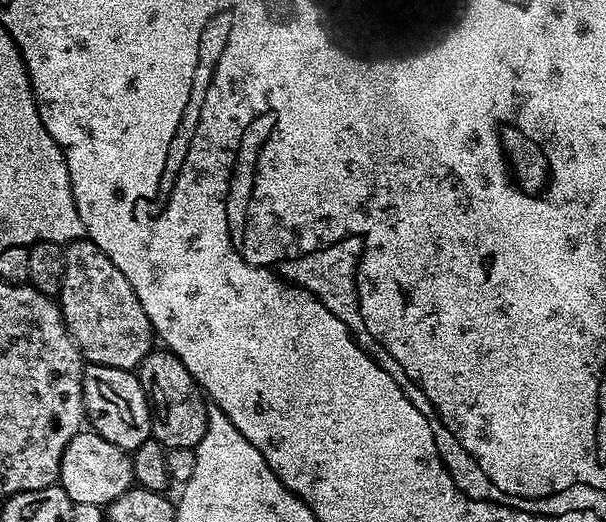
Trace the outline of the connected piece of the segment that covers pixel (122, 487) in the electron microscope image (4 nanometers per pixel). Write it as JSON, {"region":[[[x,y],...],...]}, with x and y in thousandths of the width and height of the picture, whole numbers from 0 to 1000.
{"region":[[[134,824],[127,835],[116,839],[102,870],[96,927],[109,939],[120,966],[149,962],[175,969],[219,933],[219,875],[206,860],[188,854],[188,847],[175,847],[175,839],[160,828]]]}

